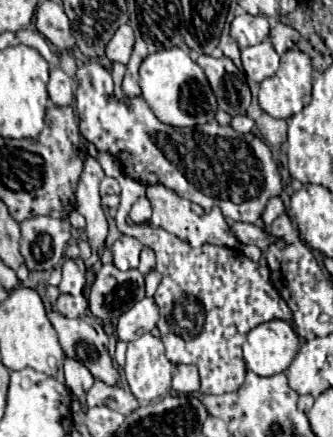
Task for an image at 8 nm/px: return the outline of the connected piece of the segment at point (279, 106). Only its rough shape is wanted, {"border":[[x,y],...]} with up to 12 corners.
{"border":[[294,46],[258,102],[286,120],[310,104],[312,62]]}

